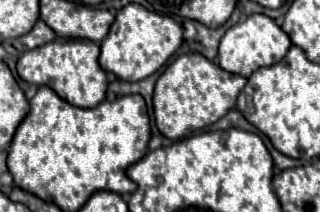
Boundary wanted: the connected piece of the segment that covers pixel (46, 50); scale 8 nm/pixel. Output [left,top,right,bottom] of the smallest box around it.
[17,38,107,108]

